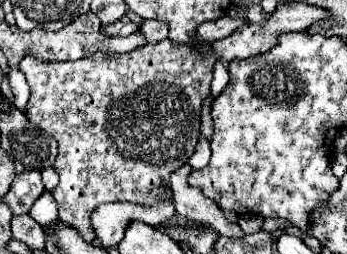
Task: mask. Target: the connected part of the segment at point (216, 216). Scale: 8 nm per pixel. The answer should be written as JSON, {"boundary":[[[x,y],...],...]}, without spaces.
{"boundary":[[[184,164],[170,176],[170,188],[174,192],[176,212],[184,218],[194,220],[194,222],[210,224],[220,236],[230,236],[230,238],[244,236],[240,226],[226,220],[224,212],[218,206],[212,206],[212,202],[208,202],[204,198],[204,194],[200,194],[200,190],[188,186],[186,178],[188,178],[190,170],[192,170],[192,166]]]}

